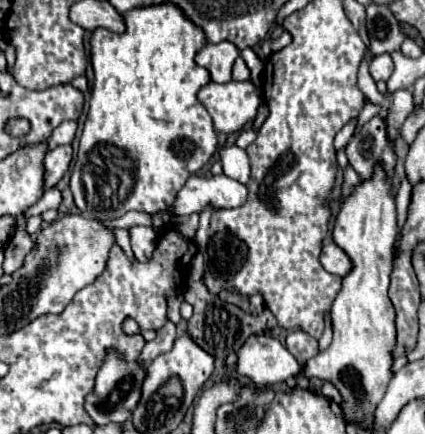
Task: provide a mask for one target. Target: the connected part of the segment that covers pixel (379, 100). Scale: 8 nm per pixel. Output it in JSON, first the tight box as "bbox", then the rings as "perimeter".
{"bbox":[359,52,389,118],"perimeter":[[[367,52],[367,54],[365,54],[365,58],[363,58],[361,66],[359,66],[359,90],[365,94],[365,98],[367,98],[367,100],[371,100],[371,102],[375,102],[375,104],[379,104],[379,106],[383,108],[383,110],[379,112],[379,116],[383,118],[383,116],[387,114],[389,98],[385,98],[385,96],[377,90],[375,80],[373,80],[373,78],[371,78],[371,74],[369,74],[369,60],[371,60],[371,52]]]}

